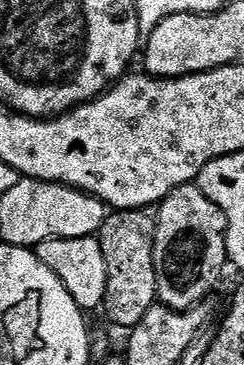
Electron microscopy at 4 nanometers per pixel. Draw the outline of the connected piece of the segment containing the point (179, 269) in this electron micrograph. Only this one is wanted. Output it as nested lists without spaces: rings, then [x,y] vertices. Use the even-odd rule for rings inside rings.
[[[189,185],[187,187],[176,187],[171,193],[158,204],[158,210],[155,212],[156,217],[156,236],[154,237],[154,277],[156,278],[156,298],[159,306],[168,307],[171,311],[188,311],[191,307],[201,306],[205,301],[204,298],[211,293],[216,287],[216,282],[220,279],[220,274],[223,273],[224,267],[228,263],[228,250],[226,249],[226,241],[224,240],[224,233],[226,224],[224,221],[224,214],[218,209],[218,205],[214,205],[206,196],[200,192],[199,187]]]

